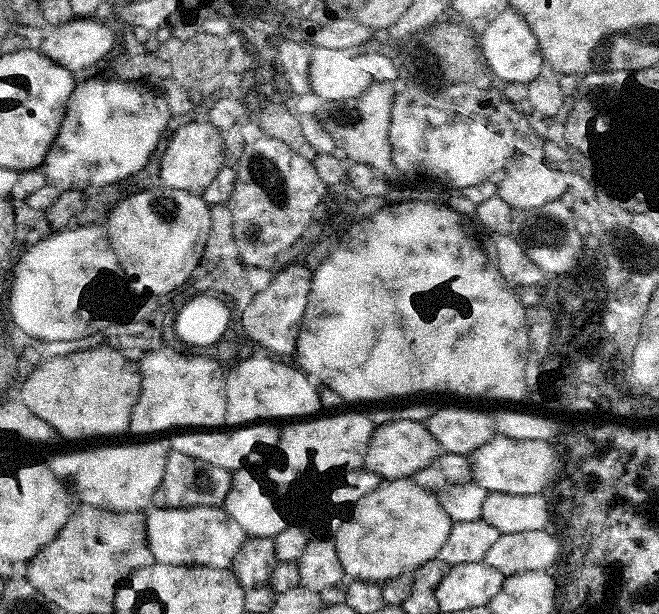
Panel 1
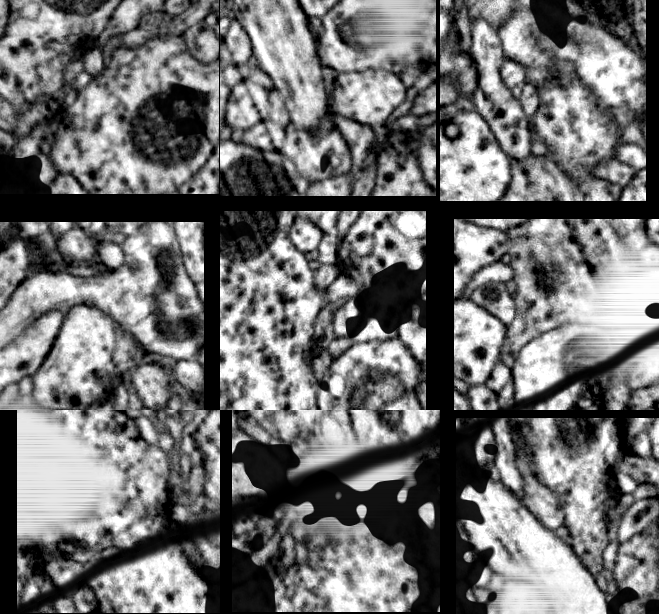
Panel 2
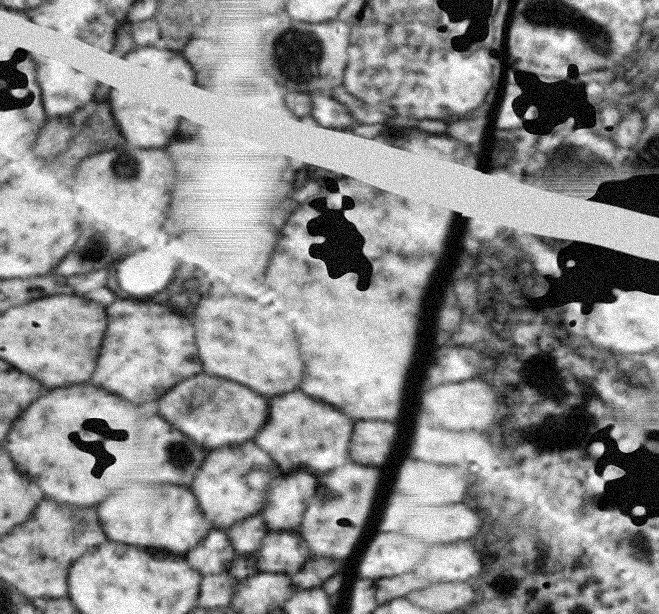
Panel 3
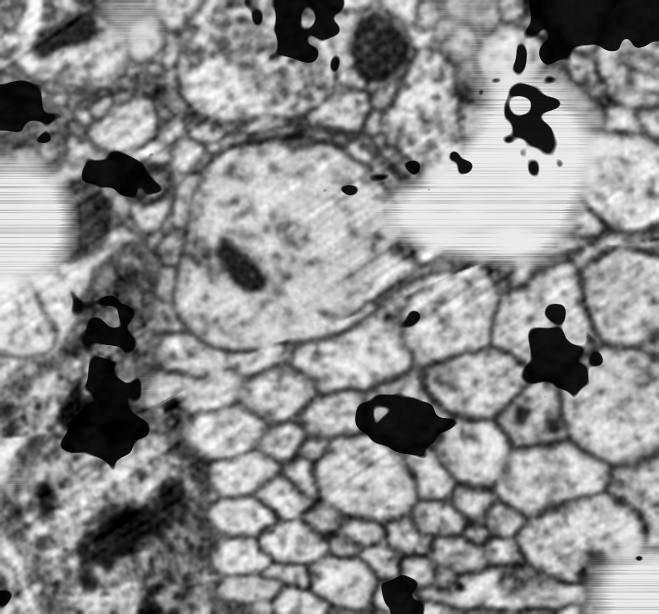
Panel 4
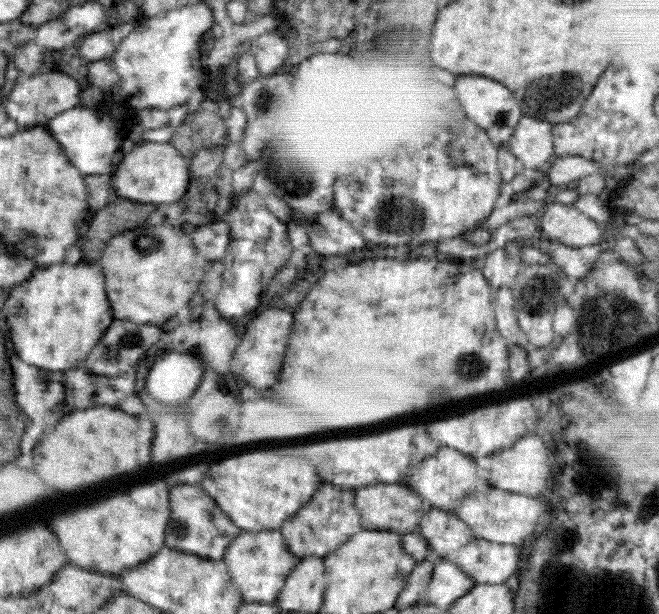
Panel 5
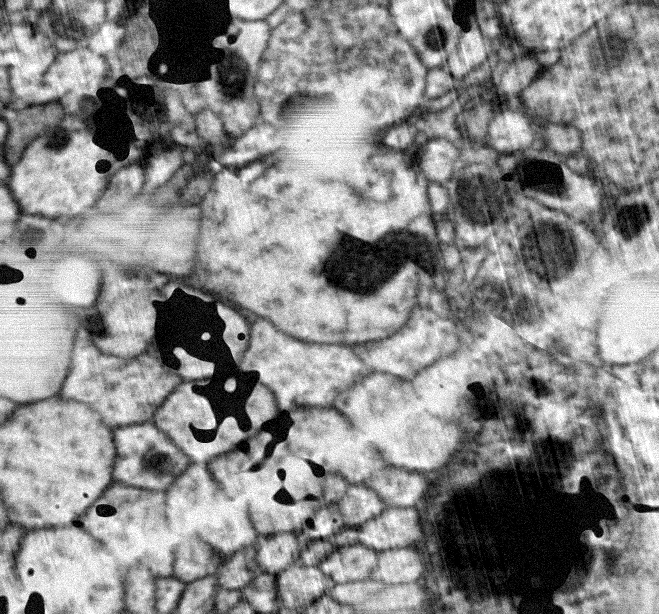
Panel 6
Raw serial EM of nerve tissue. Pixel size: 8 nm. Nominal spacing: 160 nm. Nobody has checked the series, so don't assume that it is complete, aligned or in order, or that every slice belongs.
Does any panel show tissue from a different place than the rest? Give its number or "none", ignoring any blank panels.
2

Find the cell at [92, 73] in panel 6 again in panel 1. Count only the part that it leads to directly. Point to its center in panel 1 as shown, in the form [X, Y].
[195, 153]

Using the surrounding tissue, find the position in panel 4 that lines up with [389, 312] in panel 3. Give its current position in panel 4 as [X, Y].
[296, 275]

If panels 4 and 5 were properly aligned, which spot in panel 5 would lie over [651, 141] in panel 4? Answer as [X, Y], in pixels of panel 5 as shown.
[34, 278]

